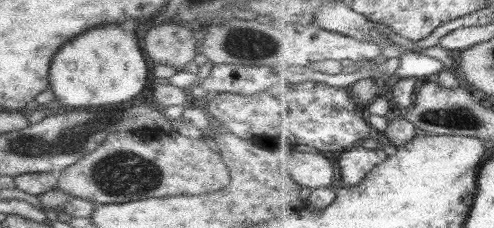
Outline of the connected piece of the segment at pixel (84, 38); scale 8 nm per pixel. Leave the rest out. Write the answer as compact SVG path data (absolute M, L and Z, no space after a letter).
M108 25L108 27L96 27L92 31L86 31L84 35L78 35L76 39L64 43L64 47L57 50L48 69L47 88L55 97L55 105L62 105L66 109L90 110L130 101L142 91L144 83L146 83L146 61L142 57L142 50L136 42L134 33L124 33L116 25Z

